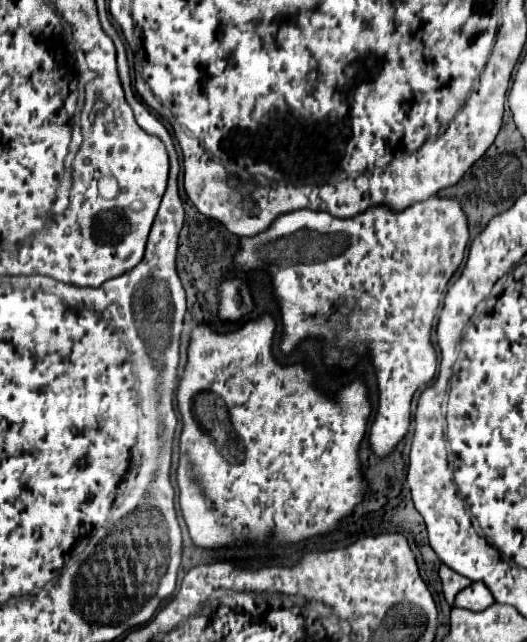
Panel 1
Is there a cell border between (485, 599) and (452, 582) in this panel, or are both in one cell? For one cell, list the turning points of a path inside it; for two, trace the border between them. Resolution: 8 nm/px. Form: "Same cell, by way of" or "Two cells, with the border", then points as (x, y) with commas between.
Two cells, with the border (454, 607), (455, 596), (459, 592), (461, 592), (461, 590), (468, 588), (472, 584), (472, 581)

